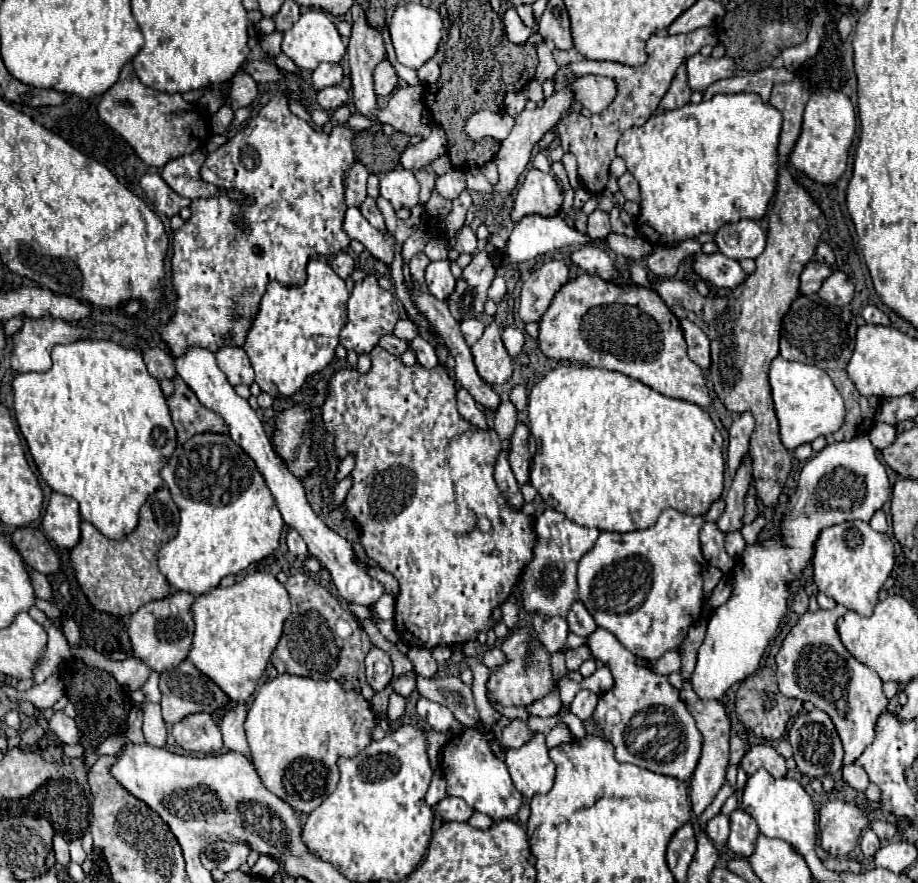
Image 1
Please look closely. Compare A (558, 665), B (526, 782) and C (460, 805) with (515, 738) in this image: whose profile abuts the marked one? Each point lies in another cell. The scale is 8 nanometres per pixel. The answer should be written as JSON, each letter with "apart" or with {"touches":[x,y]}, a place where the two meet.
{"A":"apart","B":{"touches":[521,745]},"C":"apart"}

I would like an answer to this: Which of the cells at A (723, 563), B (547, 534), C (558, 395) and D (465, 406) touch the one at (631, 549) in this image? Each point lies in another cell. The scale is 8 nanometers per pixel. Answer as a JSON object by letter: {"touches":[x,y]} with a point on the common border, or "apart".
{"A":{"touches":[700,544]},"B":{"touches":[578,564]},"C":{"touches":[655,521]},"D":"apart"}

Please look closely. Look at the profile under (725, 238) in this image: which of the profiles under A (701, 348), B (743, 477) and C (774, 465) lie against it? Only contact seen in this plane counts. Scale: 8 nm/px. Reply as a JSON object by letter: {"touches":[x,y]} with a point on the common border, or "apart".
{"A":"apart","B":"apart","C":{"touches":[765,243]}}

